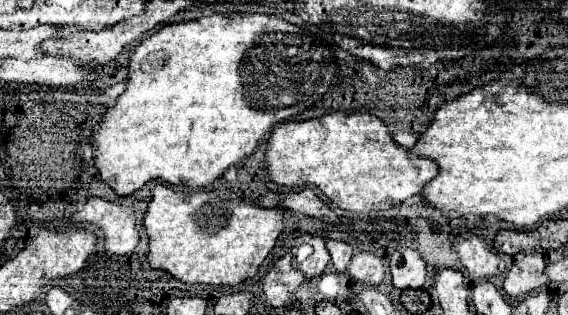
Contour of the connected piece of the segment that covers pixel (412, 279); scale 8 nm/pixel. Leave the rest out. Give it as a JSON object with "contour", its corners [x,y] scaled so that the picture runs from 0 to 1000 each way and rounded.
{"contour":[[[729,790],[694,797],[687,816],[690,898],[701,917],[743,917],[750,892],[750,835]]]}

